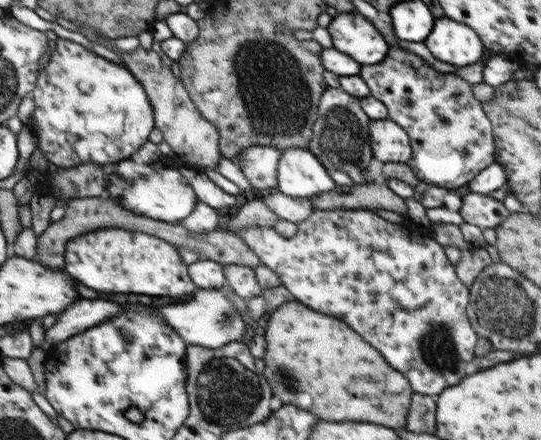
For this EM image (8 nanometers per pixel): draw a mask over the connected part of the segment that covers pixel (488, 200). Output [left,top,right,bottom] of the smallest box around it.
[459,193,512,228]

